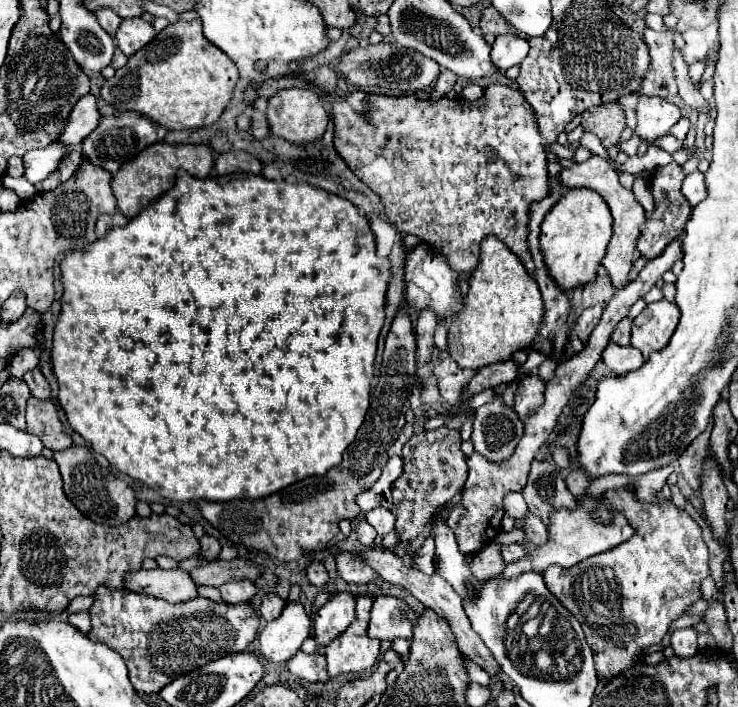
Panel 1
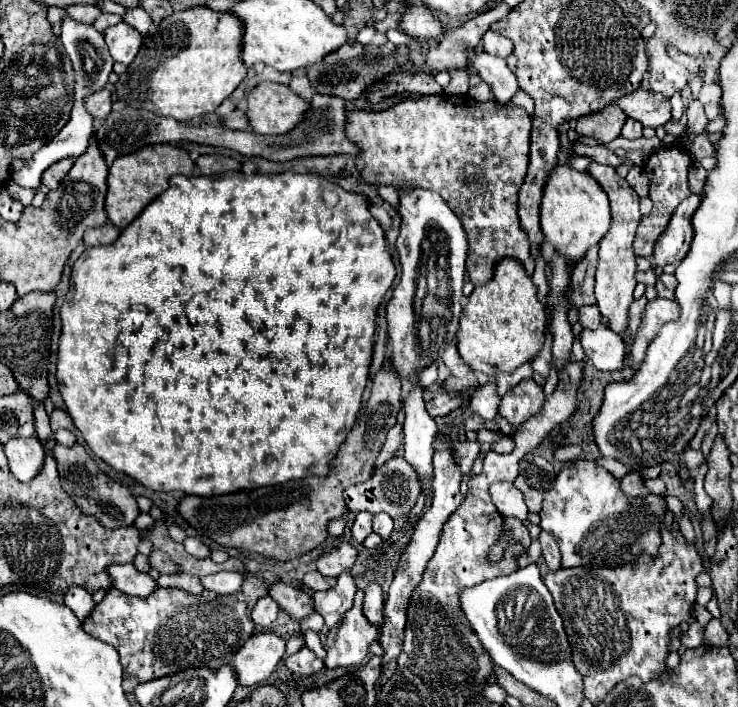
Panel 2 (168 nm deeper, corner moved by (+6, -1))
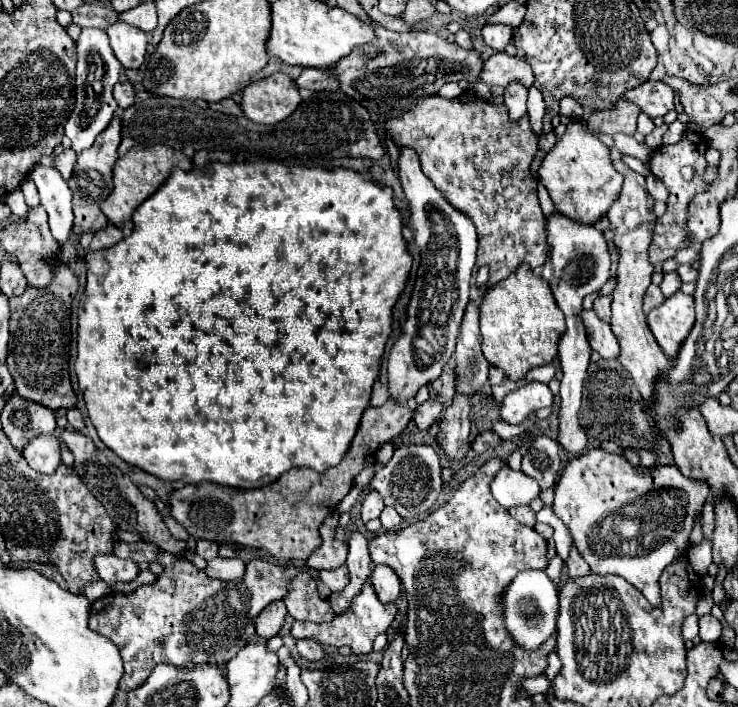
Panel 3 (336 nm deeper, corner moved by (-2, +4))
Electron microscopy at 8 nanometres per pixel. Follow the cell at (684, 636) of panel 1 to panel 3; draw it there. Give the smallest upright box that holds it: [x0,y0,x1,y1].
[700,614,722,642]

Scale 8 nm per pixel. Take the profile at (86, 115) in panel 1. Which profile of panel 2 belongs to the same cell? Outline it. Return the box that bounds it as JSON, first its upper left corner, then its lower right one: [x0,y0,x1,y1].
[84,89,112,121]

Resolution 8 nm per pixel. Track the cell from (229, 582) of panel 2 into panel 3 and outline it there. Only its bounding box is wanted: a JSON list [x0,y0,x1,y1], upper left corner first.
[204,558,244,580]

